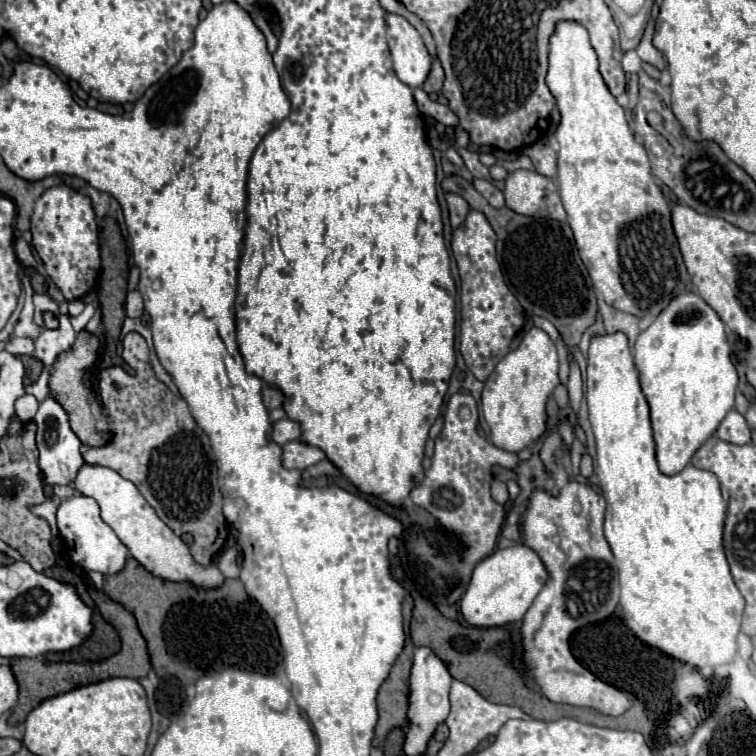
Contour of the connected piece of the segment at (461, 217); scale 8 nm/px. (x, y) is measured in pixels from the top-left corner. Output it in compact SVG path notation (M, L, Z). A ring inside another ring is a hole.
M447 193L447 205L449 205L449 217L451 217L451 227L457 229L461 227L461 223L465 221L467 213L469 213L469 205L461 195L455 193Z

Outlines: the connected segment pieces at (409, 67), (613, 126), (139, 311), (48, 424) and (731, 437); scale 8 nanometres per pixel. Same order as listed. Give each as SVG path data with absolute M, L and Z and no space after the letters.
M387 15L387 25L391 31L391 57L397 77L417 89L425 83L431 69L431 55L423 45L417 29L401 15Z
M557 21L555 25L555 31L549 39L549 71L547 71L547 77L545 77L545 83L551 91L551 95L555 97L557 101L557 109L561 113L561 121L559 121L559 127L557 127L557 141L559 141L559 153L557 153L557 185L559 185L559 195L561 195L561 201L563 201L563 207L567 211L567 223L569 227L573 229L573 235L575 235L575 243L577 243L577 249L579 249L579 257L583 261L583 265L587 267L589 275L591 275L591 281L597 289L597 293L605 299L605 303L609 303L611 307L623 311L623 313L631 313L631 315L637 315L637 317L657 317L667 305L671 299L675 299L677 295L685 293L685 285L689 281L689 275L687 275L687 269L685 269L685 263L681 259L681 251L679 251L679 243L677 243L677 237L673 233L673 225L671 225L671 207L667 203L667 199L663 197L659 185L655 183L653 175L651 175L651 165L649 165L649 157L647 157L647 151L641 143L637 143L635 135L631 133L629 129L629 123L627 123L627 117L625 117L625 109L617 103L617 99L609 93L609 87L605 85L605 79L601 77L601 71L599 71L599 61L597 61L597 53L595 49L591 47L589 43L589 33L587 29L577 23L577 21Z
M129 291L127 293L127 303L125 311L129 317L141 317L143 315L143 297L139 291Z
M49 393L41 403L39 411L33 419L37 425L37 449L39 449L39 467L45 475L45 483L49 485L69 485L75 481L75 475L79 467L85 463L81 457L81 441L69 427L69 415L65 409L59 405L59 401Z
M731 409L727 413L727 417L721 421L721 425L717 429L717 437L723 441L729 441L729 443L745 445L751 441L751 427L747 425L745 417L739 411Z

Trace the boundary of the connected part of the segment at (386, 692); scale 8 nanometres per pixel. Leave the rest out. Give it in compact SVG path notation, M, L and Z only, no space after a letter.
M407 641L407 647L397 657L397 663L391 669L389 679L379 689L379 723L375 727L374 747L382 747L385 735L395 727L407 727L407 707L409 707L409 675L413 665L413 645Z

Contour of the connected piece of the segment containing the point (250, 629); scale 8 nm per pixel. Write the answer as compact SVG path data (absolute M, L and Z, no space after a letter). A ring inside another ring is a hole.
M131 557L127 559L127 565L119 573L105 577L103 589L113 601L125 605L137 617L139 629L147 639L153 671L157 675L175 675L183 683L195 683L199 677L223 671L227 667L241 667L257 673L277 673L281 667L281 645L277 639L275 625L255 599L249 597L247 607L245 587L239 579L225 579L223 585L205 591L189 581L173 583L155 577Z

